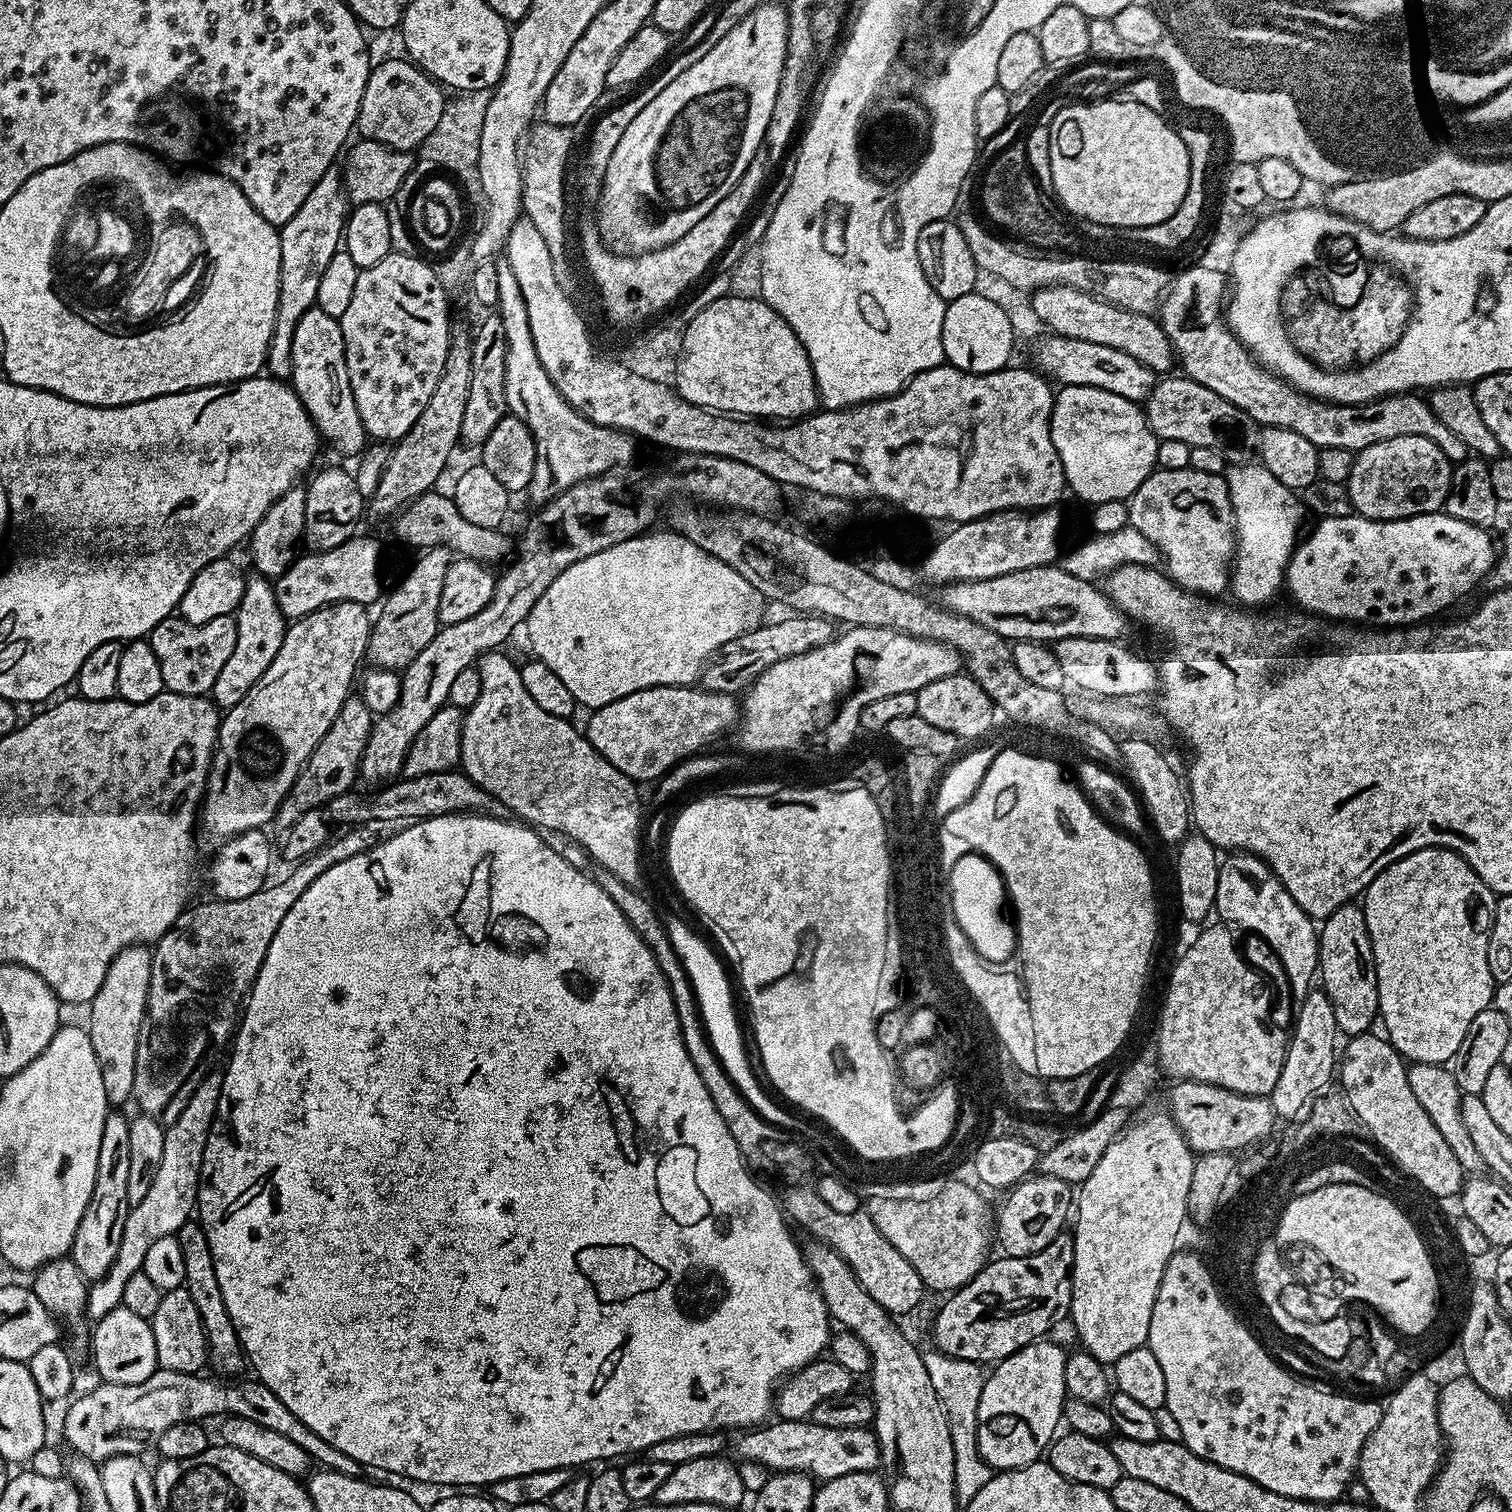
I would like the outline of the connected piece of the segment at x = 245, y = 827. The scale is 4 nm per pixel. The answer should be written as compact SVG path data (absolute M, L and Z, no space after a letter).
M343 600L337 604L328 604L325 608L320 608L317 612L311 612L308 616L302 617L301 620L289 623L284 633L282 650L278 650L278 654L274 658L274 662L270 662L266 674L262 674L262 678L258 678L256 685L249 690L246 698L242 698L242 702L238 702L238 706L229 708L223 713L220 722L220 733L216 739L216 750L212 754L212 766L208 774L208 787L204 789L204 799L198 813L198 820L202 828L205 828L216 839L216 842L223 842L233 836L237 836L239 832L249 832L251 828L263 829L265 826L268 826L264 824L269 823L271 825L273 823L276 811L279 809L281 802L287 798L291 787L294 786L295 780L298 779L300 772L303 770L304 764L310 758L311 752L322 741L323 735L330 730L335 716L353 691L354 681L357 679L356 667L359 666L360 659L362 661L365 659L368 651L369 636L372 633L373 621L370 619L370 616L368 618L368 612L369 609L365 605Z

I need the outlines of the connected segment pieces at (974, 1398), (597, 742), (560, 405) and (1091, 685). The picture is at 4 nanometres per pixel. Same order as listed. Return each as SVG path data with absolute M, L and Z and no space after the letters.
M929 1350L923 1357L926 1374L930 1374L934 1394L938 1394L950 1426L950 1442L954 1446L954 1490L957 1505L963 1506L970 1503L994 1475L994 1469L978 1454L978 1398L982 1398L986 1372L981 1365L948 1356L945 1352Z
M654 686L634 690L618 702L595 709L588 720L586 735L619 772L634 782L659 781L681 761L694 757L711 740L737 727L742 715L737 697L730 692L710 692L703 686Z
M504 258L496 260L496 269L500 299L498 315L502 318L502 326L506 326L506 402L509 413L526 422L526 426L532 431L532 437L536 443L536 465L534 478L528 483L527 491L532 492L533 498L538 502L537 505L543 506L550 499L549 493L544 493L544 488L564 492L578 482L609 472L611 468L633 463L632 455L636 452L635 442L637 441L619 428L607 428L590 422L581 412L576 412L574 406L566 402L566 398L562 398L554 382L550 382L550 374L546 374L542 362L538 362L538 350L534 348L534 338L530 334L530 318L526 316L526 302L522 298L522 290L518 288L518 278L514 278L514 270L510 270L508 261Z
M1062 638L1055 641L1054 651L1062 666L1062 674L1069 685L1081 688L1081 693L1093 696L1123 696L1144 698L1158 684L1158 672L1148 660L1131 652L1124 642L1099 640L1098 638Z

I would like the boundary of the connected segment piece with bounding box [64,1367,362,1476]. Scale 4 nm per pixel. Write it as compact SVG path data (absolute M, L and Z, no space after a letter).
M157 1367L146 1382L137 1384L105 1384L101 1383L90 1393L77 1395L64 1416L64 1440L73 1449L75 1455L103 1462L115 1456L140 1456L147 1448L151 1449L162 1433L170 1430L170 1426L178 1426L178 1422L207 1421L207 1416L237 1416L250 1418L250 1422L258 1422L258 1426L267 1426L274 1430L274 1434L283 1434L302 1446L306 1454L317 1465L323 1466L327 1471L346 1474L347 1476L360 1476L362 1465L350 1454L342 1454L326 1438L318 1438L302 1418L298 1418L266 1386L261 1380L237 1379L235 1382L225 1383L223 1379L212 1378L207 1380L204 1374L195 1372L179 1372Z

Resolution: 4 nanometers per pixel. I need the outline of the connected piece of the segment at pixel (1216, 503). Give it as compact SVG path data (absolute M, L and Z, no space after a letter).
M1192 467L1187 468L1160 468L1153 471L1151 476L1146 478L1146 482L1142 482L1142 486L1138 486L1138 490L1127 501L1128 506L1128 523L1131 527L1142 530L1142 534L1154 545L1157 553L1161 557L1165 556L1163 567L1173 582L1180 588L1185 588L1187 592L1199 594L1209 598L1216 598L1220 591L1227 589L1230 584L1230 565L1232 557L1236 550L1236 518L1232 515L1232 503L1230 502L1230 494L1228 493L1228 482L1223 475L1215 476L1214 474L1206 474L1202 470L1194 470Z

